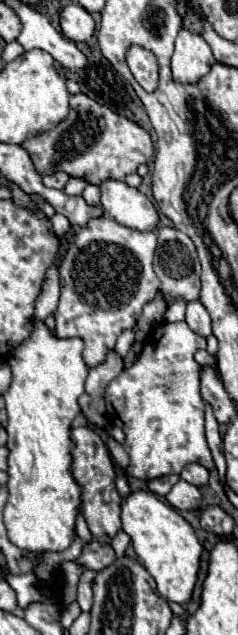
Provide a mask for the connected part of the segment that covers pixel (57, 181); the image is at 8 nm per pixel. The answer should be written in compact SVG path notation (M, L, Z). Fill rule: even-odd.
M59 171L59 173L55 173L55 175L45 175L45 177L43 177L43 185L45 185L45 187L53 187L53 189L59 189L59 191L65 189L67 181L69 181L69 175L63 173L63 171Z

